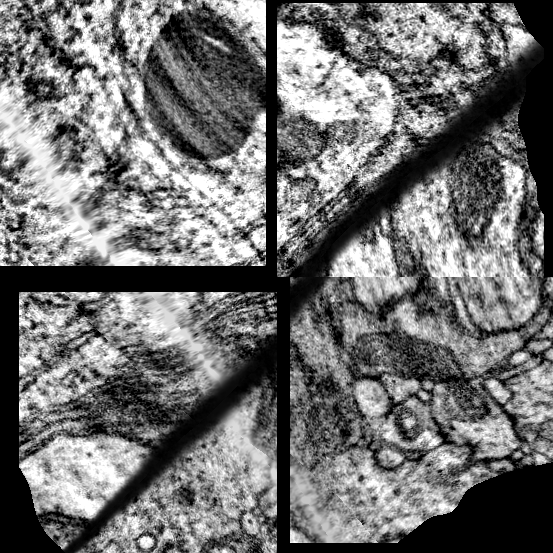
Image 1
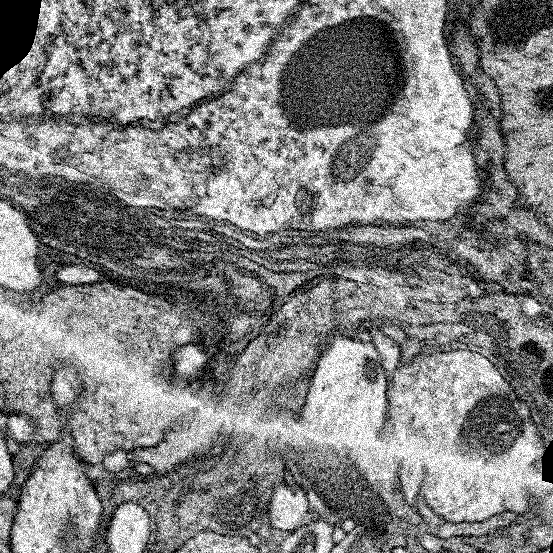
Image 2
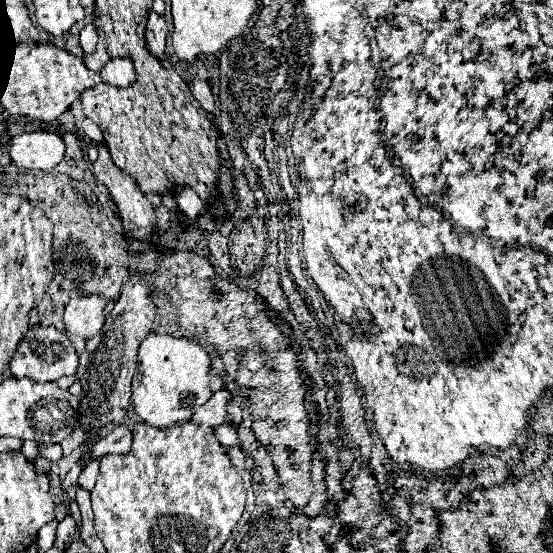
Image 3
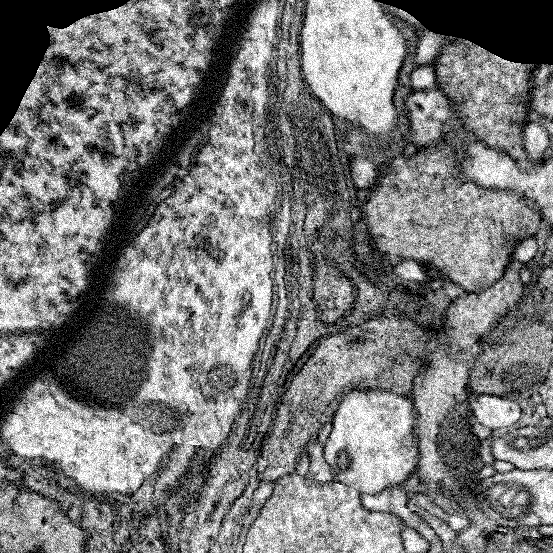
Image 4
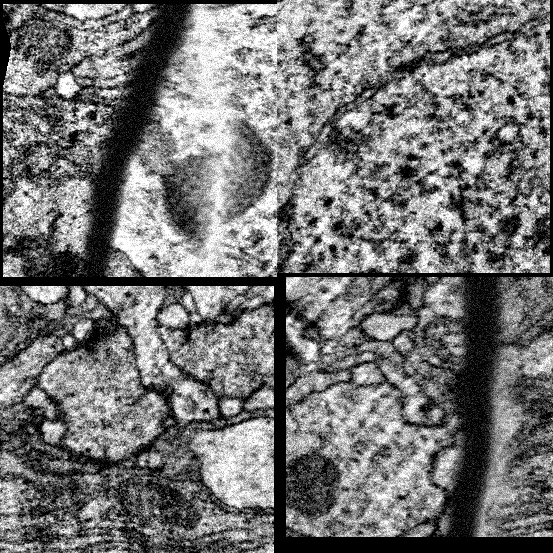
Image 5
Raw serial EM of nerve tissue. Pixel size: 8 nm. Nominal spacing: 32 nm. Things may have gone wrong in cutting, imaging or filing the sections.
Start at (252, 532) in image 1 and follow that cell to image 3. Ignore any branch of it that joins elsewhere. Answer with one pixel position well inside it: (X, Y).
(90, 128)

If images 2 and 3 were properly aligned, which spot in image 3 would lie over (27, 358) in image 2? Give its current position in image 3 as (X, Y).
(126, 32)

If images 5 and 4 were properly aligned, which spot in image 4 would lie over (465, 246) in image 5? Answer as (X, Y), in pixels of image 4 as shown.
(59, 147)

